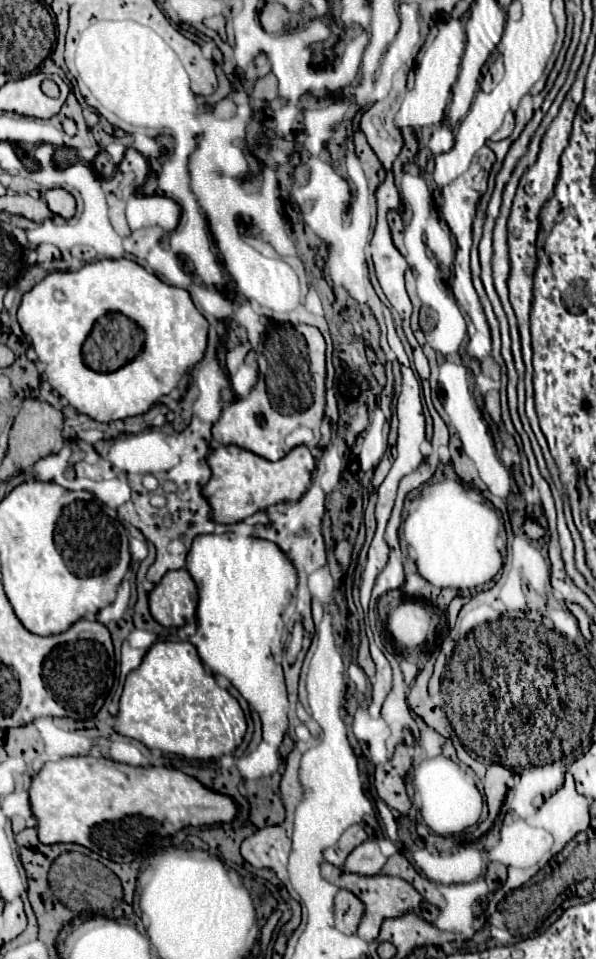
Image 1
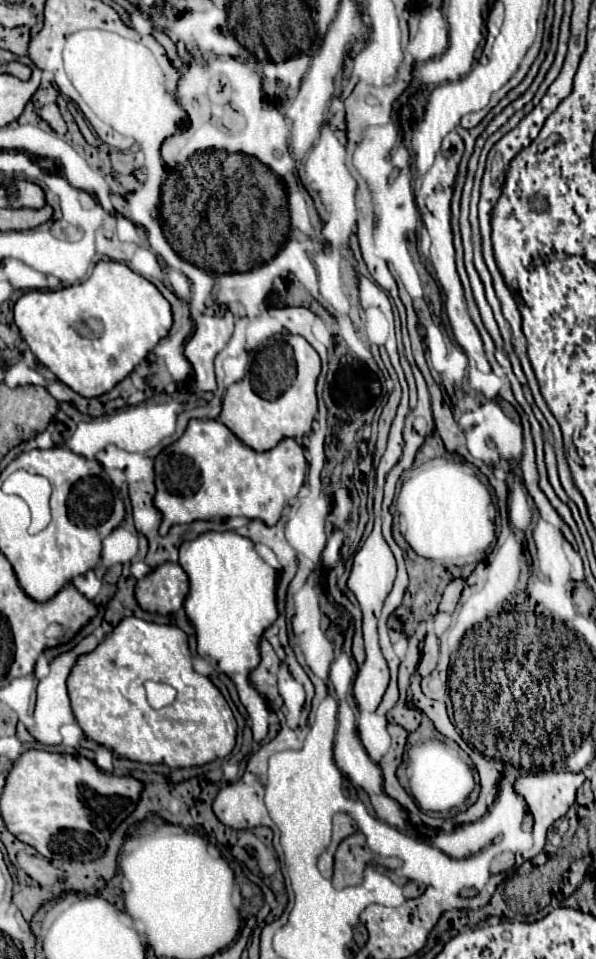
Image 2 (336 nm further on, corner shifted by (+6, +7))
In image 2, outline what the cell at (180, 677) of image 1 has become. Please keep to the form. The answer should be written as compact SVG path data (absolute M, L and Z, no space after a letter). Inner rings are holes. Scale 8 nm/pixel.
M124 618L92 654L78 658L68 678L68 692L74 716L84 734L94 742L114 750L122 758L148 764L166 764L170 768L186 768L224 758L234 748L236 720L232 716L232 710L222 692L212 684L212 680L192 668L188 638L176 626L154 624L140 618ZM146 680L166 682L176 688L176 700L170 706L154 710L146 700Z

